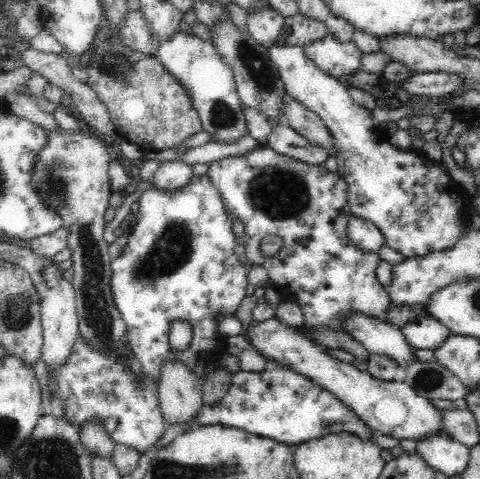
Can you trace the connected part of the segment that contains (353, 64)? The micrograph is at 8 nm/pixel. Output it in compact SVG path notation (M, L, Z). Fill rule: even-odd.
M327 34L320 40L303 46L303 51L320 70L338 78L346 88L352 86L348 84L348 76L358 74L362 56L353 41L344 43Z

